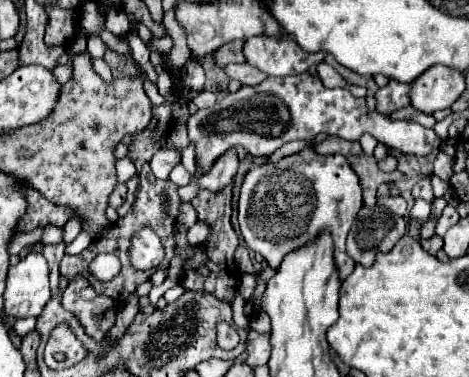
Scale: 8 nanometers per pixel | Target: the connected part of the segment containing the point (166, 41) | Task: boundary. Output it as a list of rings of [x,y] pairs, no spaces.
[[[162,36],[162,38],[152,38],[150,42],[146,42],[148,50],[150,52],[158,52],[158,54],[164,54],[172,48],[172,38],[170,36]]]

